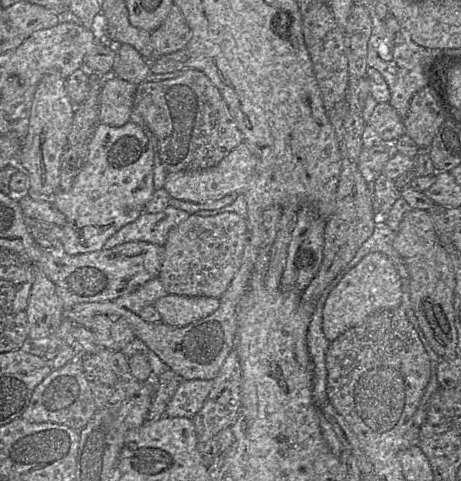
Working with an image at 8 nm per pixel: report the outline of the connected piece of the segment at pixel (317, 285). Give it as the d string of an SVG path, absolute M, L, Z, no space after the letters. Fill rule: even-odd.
M342 158L334 211L325 219L323 259L311 282L301 292L302 303L315 305L325 288L348 265L361 245L372 235L375 225L372 186L364 180L357 163Z

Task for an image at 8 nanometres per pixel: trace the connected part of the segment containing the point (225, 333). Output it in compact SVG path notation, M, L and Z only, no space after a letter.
M247 230L247 242L244 248L241 265L227 290L219 297L220 304L218 309L211 315L183 327L170 326L163 323L161 320L154 323L145 322L139 315L124 307L118 306L113 301L99 301L76 304L69 311L66 311L65 317L72 320L72 322L77 326L90 329L93 319L96 315L105 315L111 319L124 319L129 323L136 337L141 339L141 341L168 366L169 370L177 374L181 378L181 380L213 380L218 374L229 352L234 349L233 339L236 330L236 306L249 283L251 272L255 265L258 254L259 248L249 242L249 233Z

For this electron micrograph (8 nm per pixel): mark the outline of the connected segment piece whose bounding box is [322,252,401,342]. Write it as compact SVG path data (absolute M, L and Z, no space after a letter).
M380 253L367 254L350 269L329 293L322 312L322 331L330 342L348 329L361 324L370 315L401 304L401 282L390 259Z

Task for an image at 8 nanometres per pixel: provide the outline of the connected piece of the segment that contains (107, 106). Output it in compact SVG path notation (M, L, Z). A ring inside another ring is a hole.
M114 74L106 77L100 92L99 123L121 127L129 122L136 86Z

